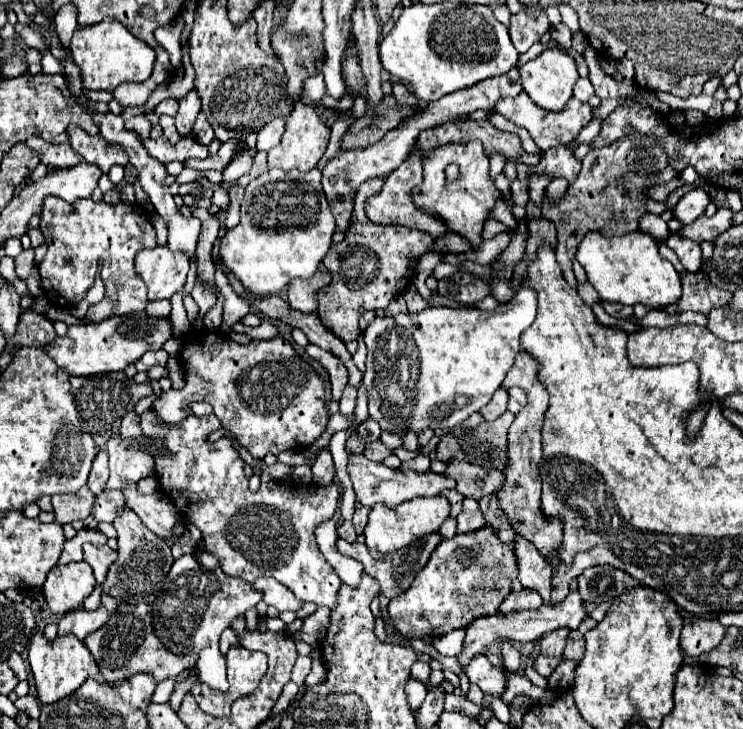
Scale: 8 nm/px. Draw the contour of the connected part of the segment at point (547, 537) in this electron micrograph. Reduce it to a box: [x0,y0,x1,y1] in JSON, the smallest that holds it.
[499,351,563,561]

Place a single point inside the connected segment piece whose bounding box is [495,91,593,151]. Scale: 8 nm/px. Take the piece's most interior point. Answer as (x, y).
(549, 129)

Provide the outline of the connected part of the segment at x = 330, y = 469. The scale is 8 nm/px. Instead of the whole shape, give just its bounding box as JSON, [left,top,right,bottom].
[313,447,335,483]

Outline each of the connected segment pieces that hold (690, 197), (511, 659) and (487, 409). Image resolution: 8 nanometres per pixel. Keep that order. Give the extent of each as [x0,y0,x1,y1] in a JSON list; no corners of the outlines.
[[675,189,711,225],[501,641,523,673],[481,389,507,421]]

